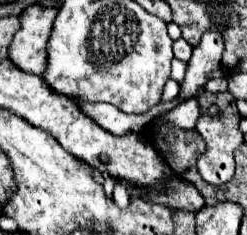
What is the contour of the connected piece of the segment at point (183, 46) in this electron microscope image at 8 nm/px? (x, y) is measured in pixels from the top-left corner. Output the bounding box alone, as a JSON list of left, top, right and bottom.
[173,38,193,60]

